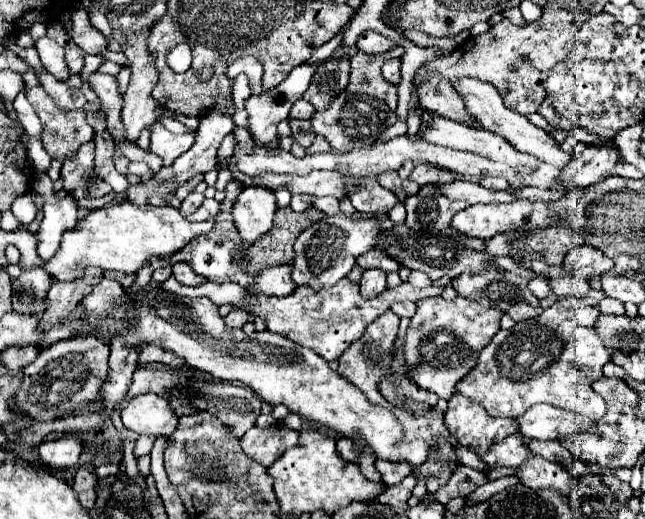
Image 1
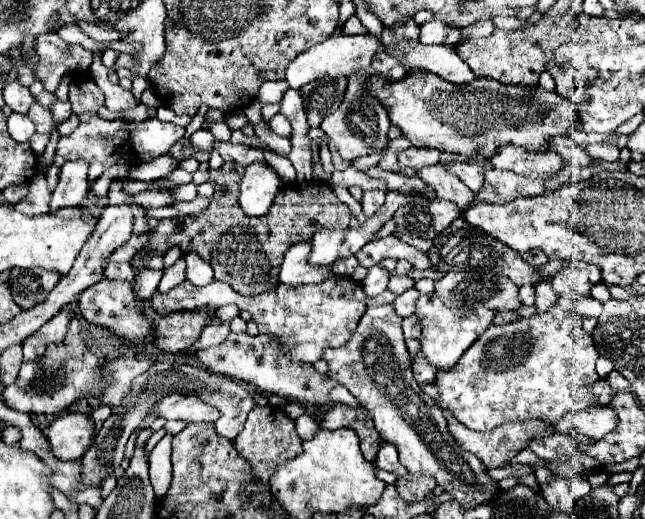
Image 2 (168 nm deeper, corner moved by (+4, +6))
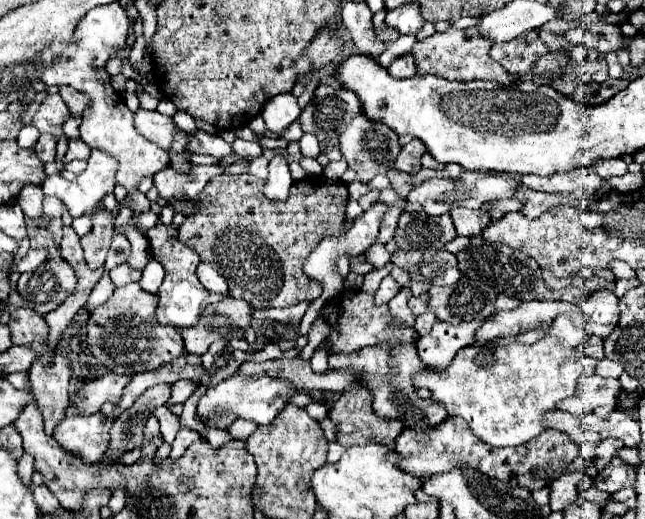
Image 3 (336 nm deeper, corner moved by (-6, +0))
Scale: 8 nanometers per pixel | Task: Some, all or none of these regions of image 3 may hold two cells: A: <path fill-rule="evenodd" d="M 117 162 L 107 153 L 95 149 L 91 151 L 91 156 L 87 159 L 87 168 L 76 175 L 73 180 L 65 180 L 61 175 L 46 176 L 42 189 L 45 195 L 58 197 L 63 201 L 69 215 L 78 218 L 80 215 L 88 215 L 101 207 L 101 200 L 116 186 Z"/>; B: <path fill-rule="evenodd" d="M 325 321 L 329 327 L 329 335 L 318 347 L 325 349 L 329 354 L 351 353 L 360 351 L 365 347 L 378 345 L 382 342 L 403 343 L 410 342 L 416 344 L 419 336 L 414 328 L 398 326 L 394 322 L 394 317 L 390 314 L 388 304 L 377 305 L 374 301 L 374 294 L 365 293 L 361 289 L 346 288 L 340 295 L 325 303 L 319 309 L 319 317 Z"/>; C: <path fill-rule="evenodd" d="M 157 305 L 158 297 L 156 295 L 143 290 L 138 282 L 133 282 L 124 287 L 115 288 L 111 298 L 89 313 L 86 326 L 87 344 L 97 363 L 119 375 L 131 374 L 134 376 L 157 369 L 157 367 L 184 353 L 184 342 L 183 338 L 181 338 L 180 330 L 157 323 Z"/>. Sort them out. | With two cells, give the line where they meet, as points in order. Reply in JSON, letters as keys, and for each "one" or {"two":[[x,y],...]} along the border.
{"A":"one","B":"one","C":"one"}

